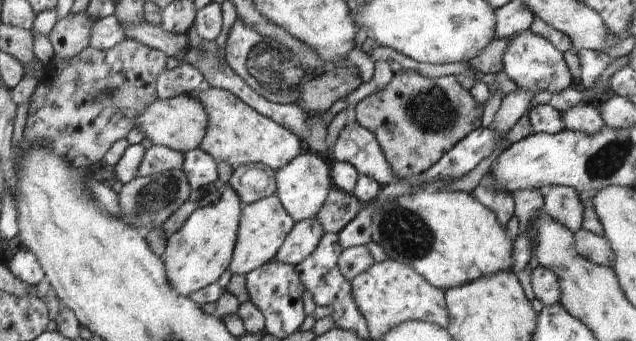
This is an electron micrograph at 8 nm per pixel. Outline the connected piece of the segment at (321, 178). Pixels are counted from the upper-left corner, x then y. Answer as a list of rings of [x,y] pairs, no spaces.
[[[303,152],[296,156],[287,166],[277,169],[277,196],[287,209],[289,216],[297,222],[316,218],[321,207],[327,202],[327,194],[331,188],[329,166],[311,152]]]

